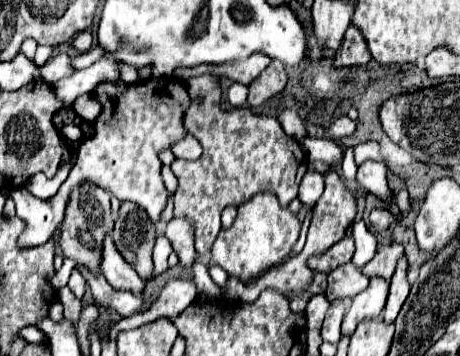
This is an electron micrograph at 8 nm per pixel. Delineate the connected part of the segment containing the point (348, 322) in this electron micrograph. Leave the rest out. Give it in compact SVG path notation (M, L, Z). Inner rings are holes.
M373 277L369 287L361 293L357 293L351 299L351 307L343 317L343 325L341 325L341 333L345 337L351 337L353 331L357 329L357 325L365 319L375 319L381 315L383 307L385 307L385 299L387 299L387 291L389 291L389 283L383 277Z

